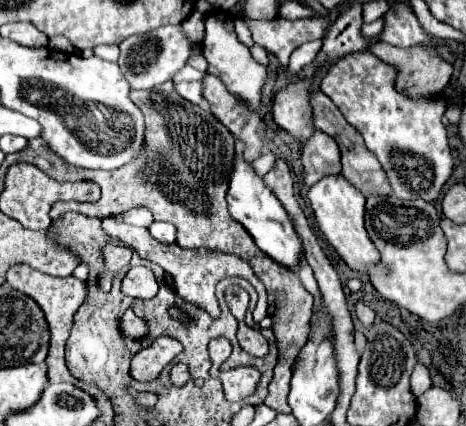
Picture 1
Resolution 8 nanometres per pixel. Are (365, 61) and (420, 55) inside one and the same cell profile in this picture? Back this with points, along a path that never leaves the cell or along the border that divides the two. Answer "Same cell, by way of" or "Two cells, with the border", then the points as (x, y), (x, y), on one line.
Two cells, with the border (370, 49), (374, 56), (397, 68), (398, 79), (395, 81), (395, 87), (399, 91), (403, 91), (405, 95), (410, 95), (412, 98), (442, 95)

